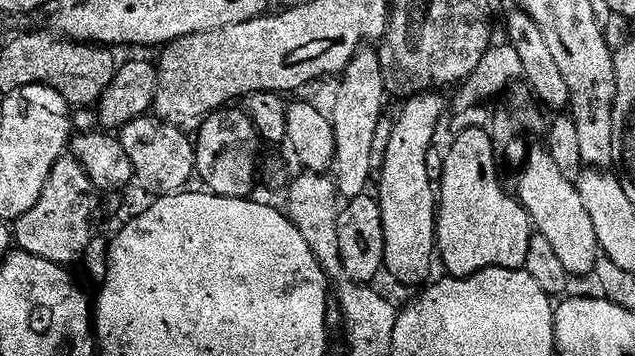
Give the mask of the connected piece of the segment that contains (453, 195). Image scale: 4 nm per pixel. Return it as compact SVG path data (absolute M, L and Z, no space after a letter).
M466 137L456 139L445 153L440 196L436 201L436 253L440 265L442 261L445 272L452 277L470 277L481 269L521 269L528 259L528 243L532 236L528 211L514 195L510 195L507 201L493 201L486 197L482 209L466 209L467 143Z

